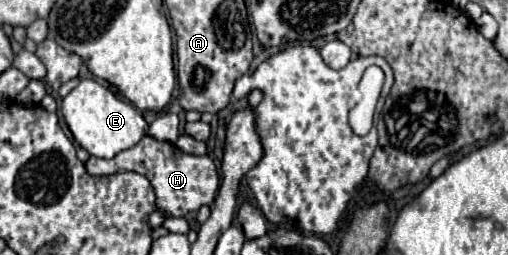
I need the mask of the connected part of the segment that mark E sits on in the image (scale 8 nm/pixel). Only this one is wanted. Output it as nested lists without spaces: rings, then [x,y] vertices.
[[[95,79],[79,81],[79,85],[67,97],[63,97],[61,113],[75,141],[89,151],[89,155],[99,159],[113,159],[117,153],[135,147],[147,133],[147,121],[143,119],[141,111],[119,99],[109,87],[97,83]]]

